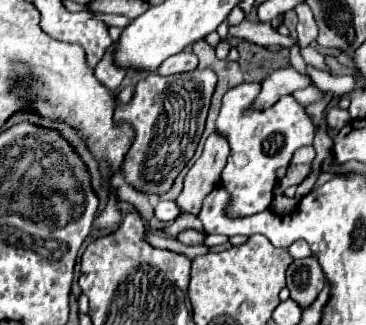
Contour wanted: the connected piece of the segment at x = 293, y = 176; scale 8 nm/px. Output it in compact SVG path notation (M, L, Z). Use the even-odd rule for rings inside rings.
M303 164L303 166L289 166L287 168L287 176L283 180L279 180L277 184L277 192L283 192L287 186L293 186L293 184L301 184L303 178L309 174L311 166L309 164Z

